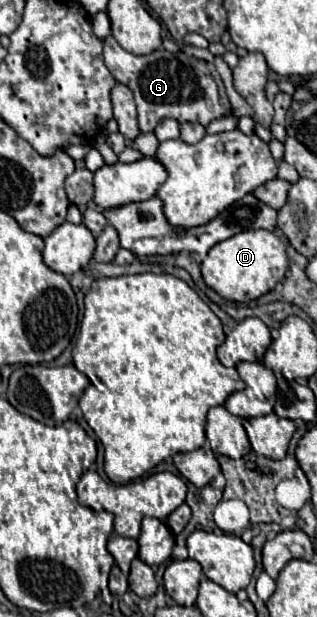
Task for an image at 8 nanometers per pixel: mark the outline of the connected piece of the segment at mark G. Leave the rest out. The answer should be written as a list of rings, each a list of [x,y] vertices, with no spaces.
[[[109,35],[103,45],[103,57],[113,77],[133,91],[139,111],[141,133],[153,131],[163,117],[173,117],[179,123],[191,121],[209,125],[213,119],[231,113],[231,105],[219,73],[215,79],[211,73],[213,67],[209,67],[209,63],[189,57],[183,51],[169,53],[165,49],[157,49],[149,55],[131,55],[121,49],[121,45]]]

